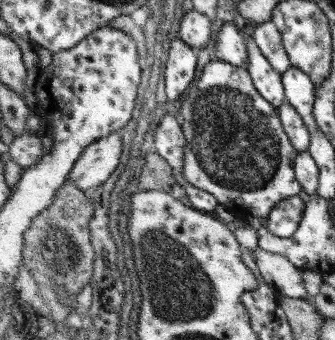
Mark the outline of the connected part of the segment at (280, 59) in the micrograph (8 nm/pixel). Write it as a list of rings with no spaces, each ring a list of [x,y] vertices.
[[[273,22],[252,27],[250,35],[257,41],[262,53],[279,72],[287,72],[292,67],[291,59],[284,47],[281,31]]]

